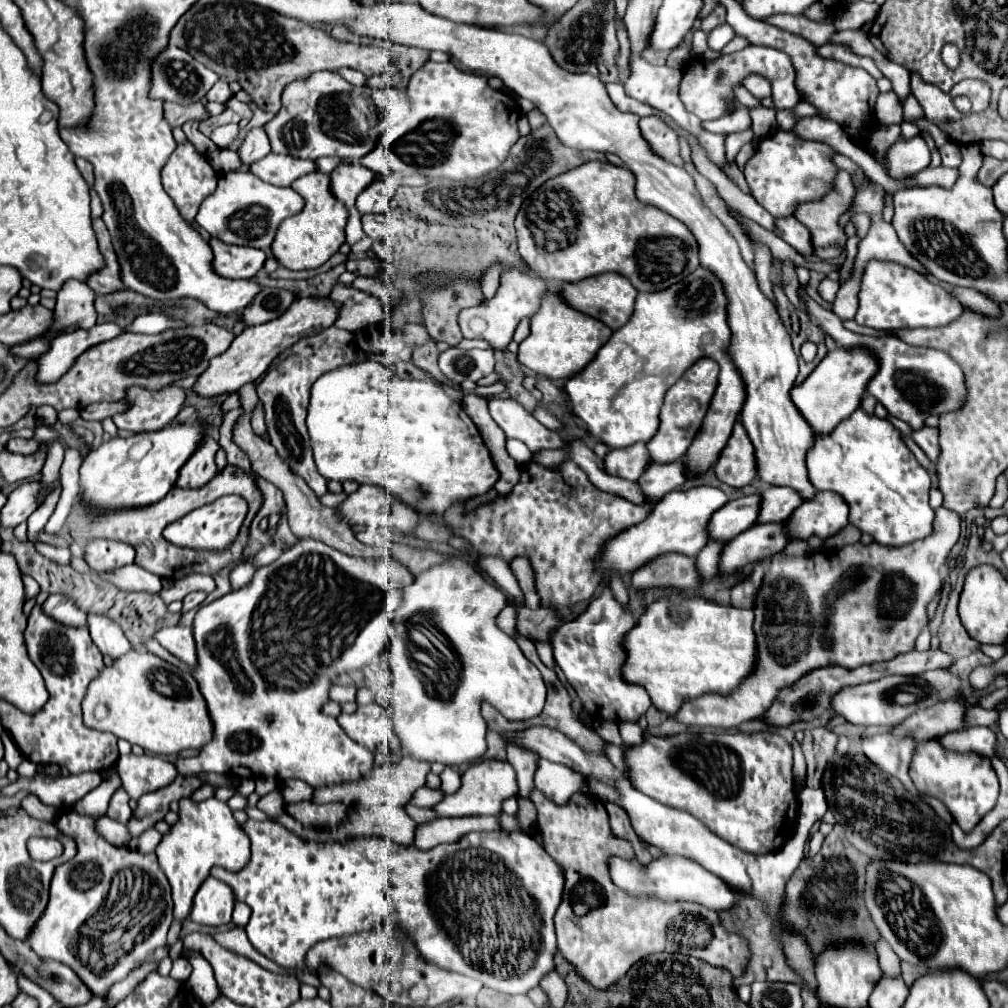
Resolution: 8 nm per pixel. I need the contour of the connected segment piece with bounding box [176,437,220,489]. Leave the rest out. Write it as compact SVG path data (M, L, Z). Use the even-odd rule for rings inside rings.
M204 437L198 451L182 467L176 485L182 489L200 489L208 481L212 481L212 477L218 473L216 463L214 463L218 449L220 445L212 437Z

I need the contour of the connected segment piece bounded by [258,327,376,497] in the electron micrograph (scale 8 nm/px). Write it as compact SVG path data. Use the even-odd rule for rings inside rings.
M330 327L316 337L306 337L298 341L292 347L292 355L284 359L278 367L270 369L264 375L262 383L258 385L258 397L264 403L266 411L270 443L276 447L276 453L282 457L282 461L286 461L292 467L292 471L298 473L318 497L328 491L326 487L328 481L316 471L310 449L310 437L306 431L306 409L310 401L310 389L322 373L338 369L338 365L350 365L354 361L362 361L370 355L370 351L374 353L374 349L376 345L370 341L370 337L364 337L364 331L360 339L360 333L350 333L338 327Z

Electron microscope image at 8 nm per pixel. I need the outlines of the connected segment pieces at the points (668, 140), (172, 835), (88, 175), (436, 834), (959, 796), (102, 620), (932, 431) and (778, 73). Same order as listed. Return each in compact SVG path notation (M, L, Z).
M656 117L640 119L640 133L650 143L650 149L654 149L654 153L658 157L670 161L676 167L684 165L680 151L678 151L676 133L672 133L672 129L666 127L660 119L656 119Z
M190 799L180 801L180 821L170 827L156 847L158 863L172 885L174 919L184 921L192 909L192 899L198 887L208 879L214 865L228 871L242 869L250 859L250 839L242 827L234 821L232 811L226 803L218 799L206 799L202 803L192 803Z
M76 159L76 167L80 169L82 177L86 179L86 183L92 187L94 185L94 171L92 171L92 165L86 161L86 159Z
M460 817L460 819L436 819L418 827L414 847L432 849L440 843L454 843L470 831L494 831L500 829L498 817Z
M936 739L922 741L918 745L910 763L910 779L920 793L938 797L966 833L972 831L988 811L994 809L998 799L998 777L988 757L978 753L950 753Z
M90 613L88 615L88 621L86 621L86 627L90 631L90 637L94 641L94 645L110 655L112 659L118 659L120 655L128 653L132 649L130 641L126 639L126 635L122 633L122 629L118 627L118 623L110 621L108 617L104 615L94 615Z
M924 425L922 429L912 431L912 439L914 439L916 445L928 455L930 461L936 461L936 459L938 459L940 447L938 447L938 429L936 429L936 427Z
M750 45L738 53L724 55L716 61L694 59L682 77L680 99L686 105L686 109L690 109L690 113L694 113L698 119L702 119L702 121L718 119L720 115L724 115L724 103L728 99L734 99L732 87L738 85L744 77L748 77L752 73L766 75L770 79L774 109L792 109L800 101L796 85L794 85L794 67L792 67L790 57L778 49L758 47L758 45Z

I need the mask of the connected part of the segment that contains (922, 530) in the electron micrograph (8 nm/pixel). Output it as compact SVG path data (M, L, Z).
M856 409L848 419L840 421L838 427L834 427L832 433L828 435L816 435L814 439L814 445L810 447L810 451L806 453L806 467L808 467L808 479L810 483L818 489L818 491L834 491L838 495L842 495L848 505L850 505L850 523L854 523L862 533L868 533L874 537L876 543L880 545L890 545L890 547L896 547L896 545L906 545L906 543L912 543L912 541L918 541L922 537L928 537L932 533L932 521L934 521L934 511L930 509L928 505L928 489L930 489L930 475L928 471L916 461L916 457L912 455L912 451L902 443L900 439L900 431L886 419L878 419L876 415L866 415L862 409Z

